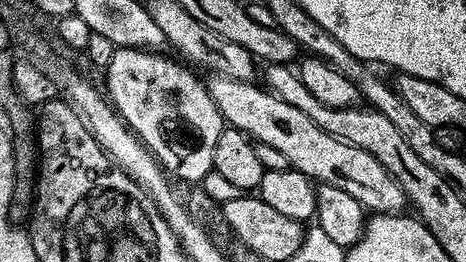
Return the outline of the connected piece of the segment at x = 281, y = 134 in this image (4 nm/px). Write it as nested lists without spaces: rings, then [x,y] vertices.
[[[210,75],[205,82],[223,122],[231,129],[240,130],[257,144],[276,147],[276,151],[290,161],[291,169],[298,169],[315,183],[323,181],[347,193],[356,204],[370,209],[371,214],[402,213],[407,208],[406,192],[375,157],[360,147],[328,135],[328,131],[316,127],[316,123],[312,123],[304,111],[292,107],[292,103],[284,103],[284,99],[261,84],[237,81],[234,77]]]

